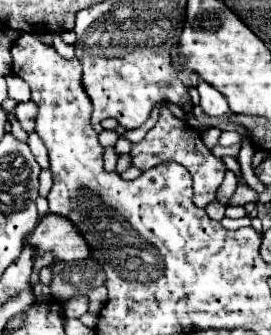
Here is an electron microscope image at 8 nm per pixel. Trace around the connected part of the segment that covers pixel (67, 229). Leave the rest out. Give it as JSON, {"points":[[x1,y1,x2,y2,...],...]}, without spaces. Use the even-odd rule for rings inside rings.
{"points":[[48,213,40,221,30,243,38,247,38,255,52,251,54,257,60,257,62,261,82,261,90,257,90,247,86,247,86,239,78,227,68,223,66,217,54,213]]}

